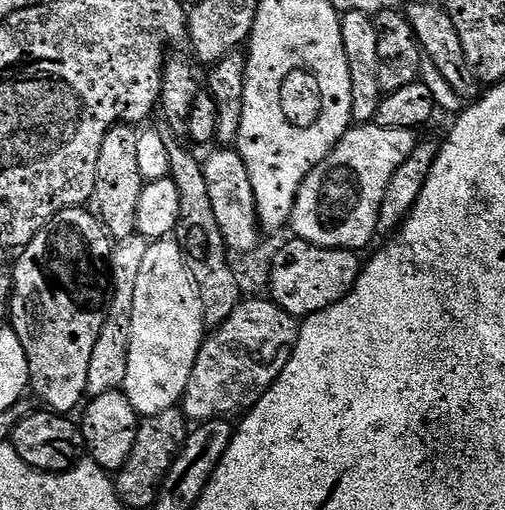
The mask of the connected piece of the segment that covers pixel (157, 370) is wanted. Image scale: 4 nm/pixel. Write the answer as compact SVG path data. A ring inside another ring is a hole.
M170 236L151 241L149 245L138 262L138 271L135 272L134 283L132 283L134 295L130 309L130 343L126 375L121 385L132 408L139 416L159 414L165 410L173 410L179 405L178 401L181 400L190 377L193 374L195 377L204 337L202 301L198 295L198 285L190 275L190 265L186 263L183 247Z

